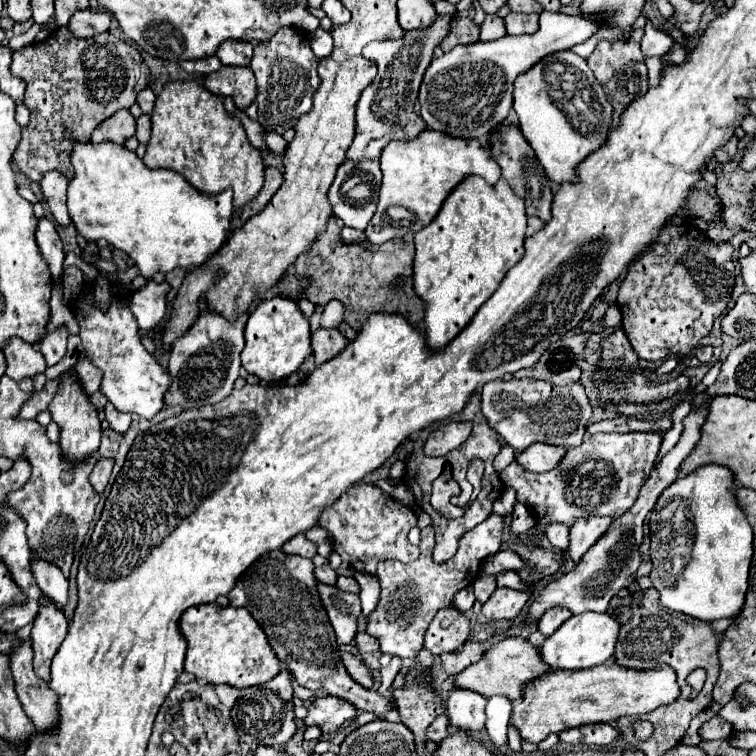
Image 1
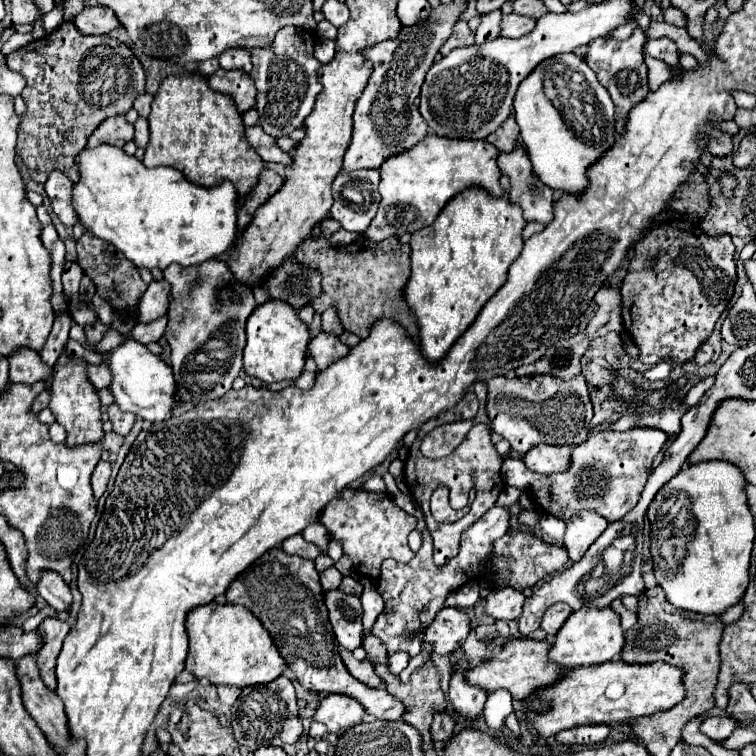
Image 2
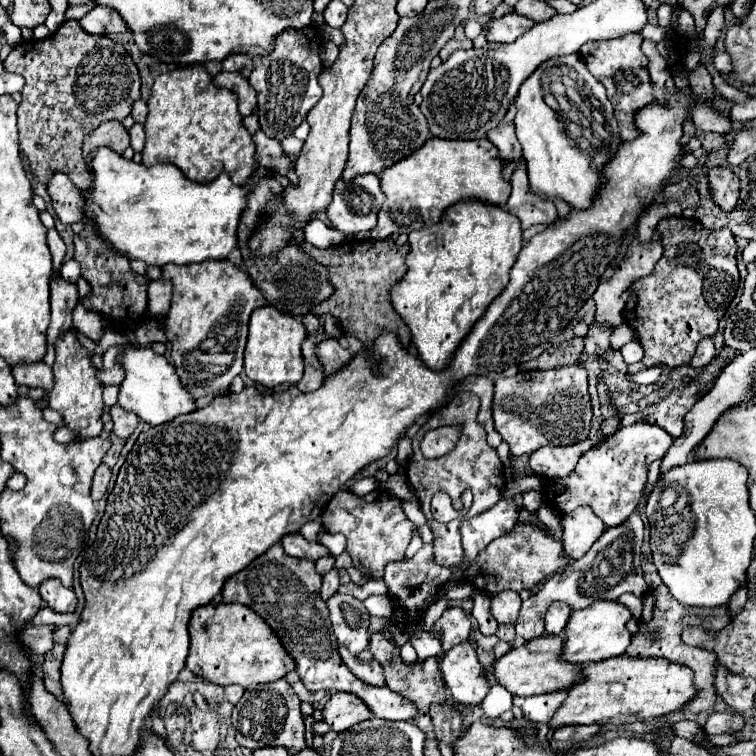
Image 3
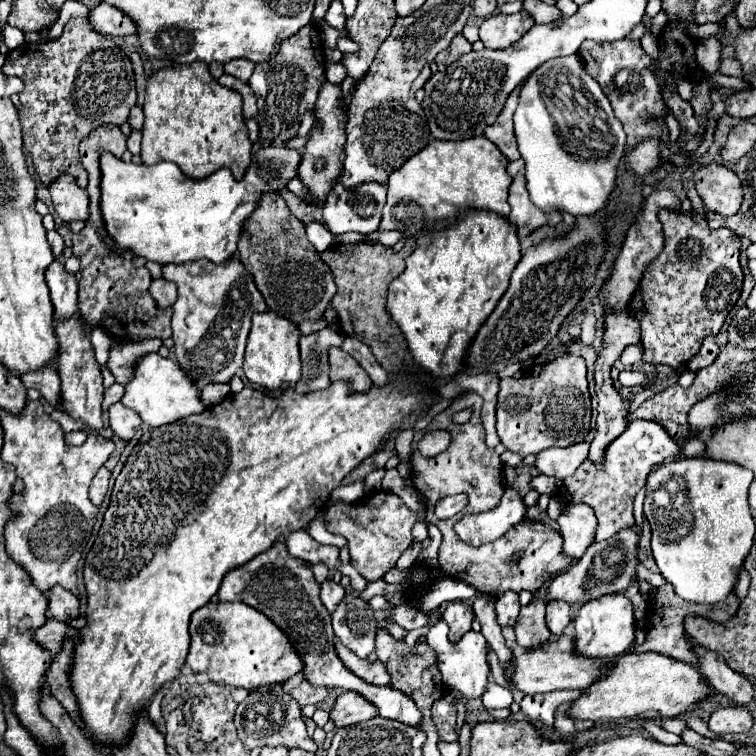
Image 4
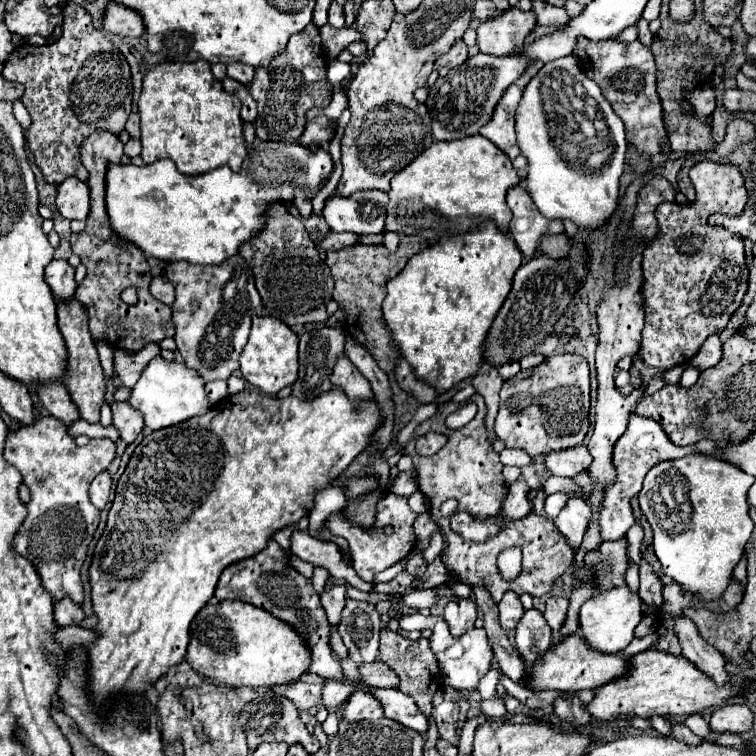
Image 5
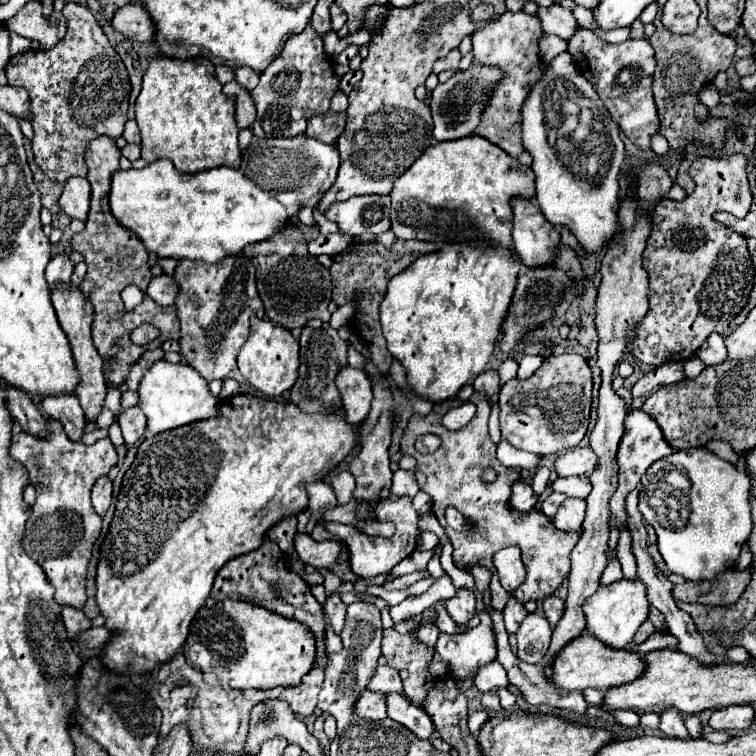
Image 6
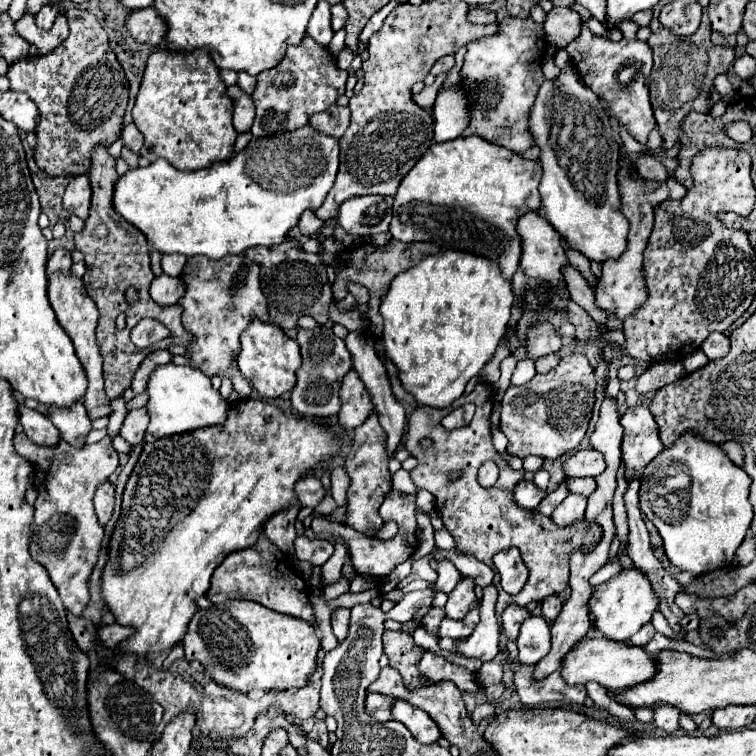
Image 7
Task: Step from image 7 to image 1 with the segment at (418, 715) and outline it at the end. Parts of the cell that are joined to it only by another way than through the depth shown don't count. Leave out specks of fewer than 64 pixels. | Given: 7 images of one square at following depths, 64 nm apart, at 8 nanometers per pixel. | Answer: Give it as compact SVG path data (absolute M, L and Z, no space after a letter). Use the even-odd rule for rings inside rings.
M282 550L266 552L238 578L236 586L228 592L228 600L230 606L242 606L254 616L254 620L266 632L270 646L282 662L282 668L286 668L300 686L320 694L344 698L352 702L360 712L366 710L380 718L384 718L386 712L394 708L388 698L380 696L376 690L368 690L356 684L348 676L340 660L334 628L320 602L312 560L290 556Z

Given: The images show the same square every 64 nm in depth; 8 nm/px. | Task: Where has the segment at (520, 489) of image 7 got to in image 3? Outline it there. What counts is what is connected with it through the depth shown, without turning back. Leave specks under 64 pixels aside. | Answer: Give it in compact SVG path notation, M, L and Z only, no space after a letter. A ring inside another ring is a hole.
M500 500L490 510L463 520L460 526L462 534L462 546L466 560L472 560L478 552L482 552L494 538L500 538L508 534L516 520L518 520L520 508L514 500Z

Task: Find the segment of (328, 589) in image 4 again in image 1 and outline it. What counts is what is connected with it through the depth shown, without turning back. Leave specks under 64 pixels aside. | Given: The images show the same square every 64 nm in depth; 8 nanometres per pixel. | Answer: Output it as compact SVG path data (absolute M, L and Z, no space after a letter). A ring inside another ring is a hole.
M324 564L324 566L316 568L316 578L318 578L318 582L322 582L322 584L334 586L336 580L338 580L338 574L330 568L330 564Z

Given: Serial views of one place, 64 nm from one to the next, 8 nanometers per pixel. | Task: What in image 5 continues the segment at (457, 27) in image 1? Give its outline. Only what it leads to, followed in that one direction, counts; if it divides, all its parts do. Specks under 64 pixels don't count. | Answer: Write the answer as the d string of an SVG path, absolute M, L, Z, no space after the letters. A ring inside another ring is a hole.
M458 40L452 48L450 48L450 52L448 54L444 54L444 56L440 56L436 62L434 62L434 68L436 70L440 70L440 68L458 68L464 60L468 58L468 48L466 48L466 44L462 42L462 40Z

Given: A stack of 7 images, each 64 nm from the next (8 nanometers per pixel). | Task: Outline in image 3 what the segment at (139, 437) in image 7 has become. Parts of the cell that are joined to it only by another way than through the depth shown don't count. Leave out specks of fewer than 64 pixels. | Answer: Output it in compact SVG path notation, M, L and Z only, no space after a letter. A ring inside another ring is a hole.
M114 404L110 408L110 416L112 416L112 422L114 422L114 434L118 438L126 440L134 432L134 428L138 426L138 416L124 410L124 408L120 408L118 404Z

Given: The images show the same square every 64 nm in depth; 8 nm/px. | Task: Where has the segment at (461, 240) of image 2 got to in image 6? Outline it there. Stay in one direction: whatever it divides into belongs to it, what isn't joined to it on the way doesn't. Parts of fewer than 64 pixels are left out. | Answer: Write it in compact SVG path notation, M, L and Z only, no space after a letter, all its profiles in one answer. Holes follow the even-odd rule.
M444 244L438 252L420 256L410 268L388 282L386 298L380 304L382 332L388 340L390 354L404 366L406 384L414 394L430 402L456 398L460 388L486 368L508 312L520 268L520 260L502 248L486 246L470 250L470 246L462 244Z

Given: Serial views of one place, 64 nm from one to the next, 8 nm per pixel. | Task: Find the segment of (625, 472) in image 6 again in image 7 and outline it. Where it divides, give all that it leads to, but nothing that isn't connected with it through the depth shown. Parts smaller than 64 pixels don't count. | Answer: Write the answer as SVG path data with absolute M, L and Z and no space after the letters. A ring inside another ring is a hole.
M642 404L628 408L620 418L620 424L624 426L622 458L626 462L626 476L630 478L634 472L640 474L648 460L664 450L664 444L658 438L652 412ZM614 537L612 540L612 548L610 548L609 552L609 562L604 567L602 567L601 570L595 573L589 580L589 583L593 587L604 583L606 580L612 578L612 576L618 574L618 572L621 572L622 567L617 559L617 552L619 550L619 547L620 541L616 537Z

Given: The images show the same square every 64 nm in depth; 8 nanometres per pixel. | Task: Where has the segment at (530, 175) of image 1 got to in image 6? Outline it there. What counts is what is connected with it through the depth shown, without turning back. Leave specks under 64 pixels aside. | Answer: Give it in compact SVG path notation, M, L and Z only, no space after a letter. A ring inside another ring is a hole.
M512 200L512 208L514 208L514 230L512 230L512 236L514 236L514 246L516 246L516 252L518 252L518 258L520 262L526 266L526 268L546 268L546 266L554 266L554 258L558 256L558 244L560 244L560 230L550 224L540 208L532 202L532 200Z

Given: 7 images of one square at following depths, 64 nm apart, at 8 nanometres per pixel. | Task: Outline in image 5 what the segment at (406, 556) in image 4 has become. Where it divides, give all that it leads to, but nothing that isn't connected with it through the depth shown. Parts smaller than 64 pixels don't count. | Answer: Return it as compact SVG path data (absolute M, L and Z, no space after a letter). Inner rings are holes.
M416 549L412 550L412 552L410 552L410 554L406 558L391 566L390 568L376 574L373 584L379 582L389 582L390 580L395 578L400 572L403 572L405 570L406 561L408 560L408 558L412 557L415 552Z

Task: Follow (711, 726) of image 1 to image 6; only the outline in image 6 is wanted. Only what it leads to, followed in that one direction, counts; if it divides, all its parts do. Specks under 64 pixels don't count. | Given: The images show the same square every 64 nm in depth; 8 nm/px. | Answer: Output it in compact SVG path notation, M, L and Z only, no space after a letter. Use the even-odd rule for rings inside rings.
M726 706L726 708L714 710L708 724L714 730L740 734L740 732L746 732L750 728L752 720L754 720L754 708L752 706Z

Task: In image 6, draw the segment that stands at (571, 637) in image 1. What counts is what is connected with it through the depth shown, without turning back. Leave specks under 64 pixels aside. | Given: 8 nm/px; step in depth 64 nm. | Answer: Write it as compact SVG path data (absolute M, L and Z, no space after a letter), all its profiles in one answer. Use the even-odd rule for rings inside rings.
M616 580L608 586L600 586L586 602L584 602L584 614L586 614L586 630L596 636L600 642L612 646L612 648L626 648L640 624L648 618L650 612L650 602L646 596L646 586L642 580Z

